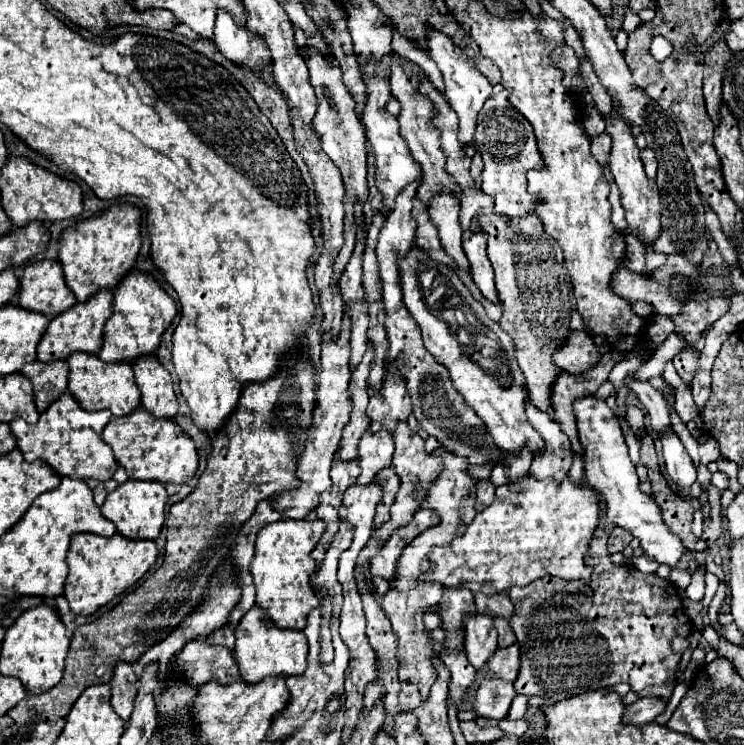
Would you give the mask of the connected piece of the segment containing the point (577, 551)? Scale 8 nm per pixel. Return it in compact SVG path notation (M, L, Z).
M525 476L511 484L503 484L495 492L495 502L479 512L475 520L467 526L461 538L455 538L449 546L439 546L431 552L433 568L425 574L425 580L439 582L445 588L467 588L471 592L481 592L493 596L509 590L511 586L527 586L535 578L557 576L563 580L589 580L591 568L585 566L583 556L589 548L591 536L599 522L597 492L587 486L575 486L565 478L561 484L539 482L533 476Z

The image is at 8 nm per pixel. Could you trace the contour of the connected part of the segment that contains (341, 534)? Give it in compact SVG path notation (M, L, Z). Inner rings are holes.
M340 520L339 530L335 538L339 538L339 544L349 544L350 547L353 539L353 527L348 522Z

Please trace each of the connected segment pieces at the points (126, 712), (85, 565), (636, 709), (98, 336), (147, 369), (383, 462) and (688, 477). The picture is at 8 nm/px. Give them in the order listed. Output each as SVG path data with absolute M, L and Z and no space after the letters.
M119 662L115 666L115 674L111 678L111 706L125 722L131 718L131 712L133 712L137 682L139 682L139 676L135 674L131 664Z
M75 534L67 552L69 576L65 582L65 598L75 614L91 616L107 606L115 596L131 588L157 562L157 546L153 540L129 540L121 534L103 538L95 534Z
M639 698L635 704L629 704L625 708L623 724L649 724L655 716L663 714L665 706L667 702L663 702L661 698Z
M103 290L103 292L95 294L89 302L77 304L71 310L55 316L37 346L37 360L55 362L55 360L67 360L69 354L73 354L73 352L89 352L89 354L99 352L99 348L103 344L101 340L103 340L105 322L113 314L111 306L113 306L113 294L109 290Z
M155 356L139 358L133 362L135 382L141 392L141 408L151 416L173 420L179 412L179 404L173 392L169 372L159 364Z
M387 430L379 432L365 432L361 442L359 442L359 466L361 466L361 476L359 484L371 484L377 476L379 470L391 466L391 456L393 456L393 438Z
M667 428L661 434L661 444L663 444L663 458L665 458L665 468L667 474L671 478L671 482L675 484L677 490L687 492L691 488L691 484L697 480L697 470L685 450L685 446L681 444L679 436Z

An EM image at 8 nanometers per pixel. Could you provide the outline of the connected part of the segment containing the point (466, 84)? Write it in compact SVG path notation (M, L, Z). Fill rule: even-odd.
M427 30L429 32L429 56L437 62L443 80L445 80L445 96L451 102L451 108L459 116L459 142L461 144L471 144L475 138L475 126L477 126L477 114L483 108L485 100L491 96L491 84L489 80L475 68L475 62L465 56L461 48L457 48L449 36L437 30Z

